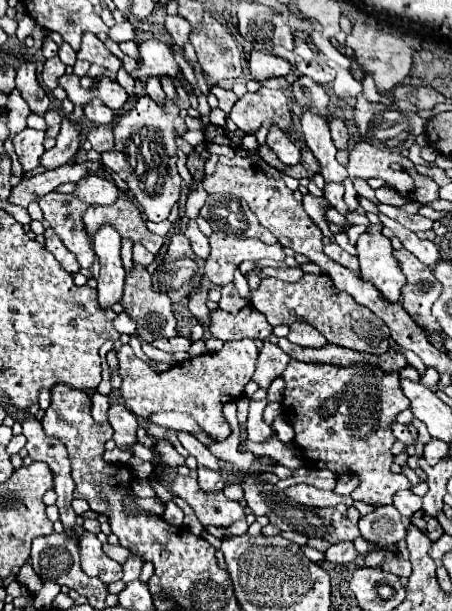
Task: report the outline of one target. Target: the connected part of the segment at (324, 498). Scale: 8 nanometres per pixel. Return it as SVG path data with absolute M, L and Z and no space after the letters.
M292 485L284 491L290 499L302 503L302 505L308 505L308 507L330 507L330 505L338 505L338 503L344 503L344 505L352 505L352 497L348 495L336 495L332 491L322 491L322 489L316 489L312 485Z

